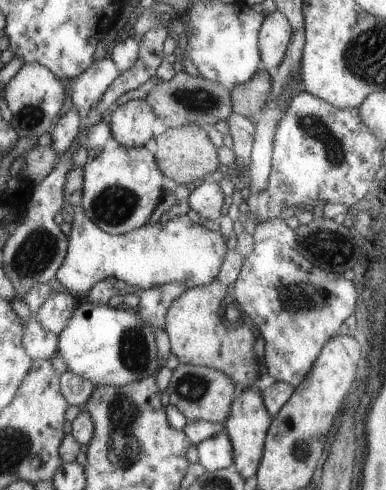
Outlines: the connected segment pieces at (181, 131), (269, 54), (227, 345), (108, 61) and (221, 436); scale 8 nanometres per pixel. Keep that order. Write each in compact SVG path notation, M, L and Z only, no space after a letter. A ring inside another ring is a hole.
M190 124L180 128L167 128L165 132L156 136L154 142L157 146L154 152L156 164L159 165L167 181L172 180L175 186L194 185L220 166L216 146L210 142L208 134L200 125Z
M277 10L267 14L263 26L260 27L260 52L263 52L267 70L278 68L286 58L293 34L291 21L282 12Z
M218 279L210 284L187 288L170 304L165 316L165 329L171 342L171 352L178 358L180 363L208 366L208 368L220 370L226 376L230 376L236 386L244 386L244 389L246 389L246 386L254 384L254 380L262 372L260 364L258 364L258 358L254 354L254 338L258 336L254 336L254 332L248 324L239 321L232 321L232 324L226 326L226 320L224 320L224 332L214 332L212 330L212 316L216 316L216 318L224 316L222 302L224 302L226 294L228 294L228 288Z
M111 56L95 60L84 75L70 79L71 83L67 85L74 105L89 111L96 108L122 73Z
M226 430L204 439L202 443L197 444L197 450L199 463L206 471L214 472L229 468L235 462L234 445Z

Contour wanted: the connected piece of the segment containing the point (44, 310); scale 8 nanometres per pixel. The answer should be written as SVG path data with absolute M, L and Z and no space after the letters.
M58 289L52 290L46 304L37 312L37 320L40 320L48 330L62 334L75 315L76 299L78 297L74 297L68 290L66 292Z

